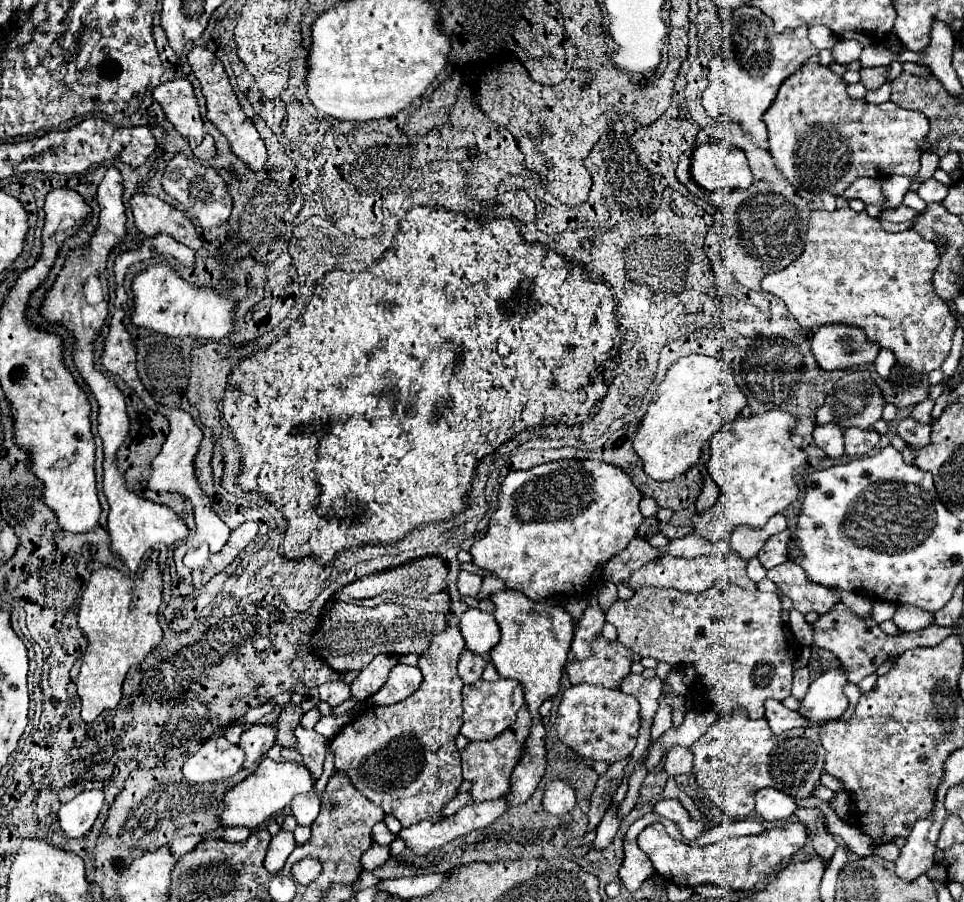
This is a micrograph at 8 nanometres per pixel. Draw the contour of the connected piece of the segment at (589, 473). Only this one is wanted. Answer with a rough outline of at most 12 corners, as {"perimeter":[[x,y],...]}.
{"perimeter":[[603,461],[511,471],[473,563],[587,597],[643,517]]}

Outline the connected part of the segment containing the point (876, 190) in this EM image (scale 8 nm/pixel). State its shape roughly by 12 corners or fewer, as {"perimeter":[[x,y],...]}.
{"perimeter":[[857,179],[839,197],[883,203],[877,179]]}

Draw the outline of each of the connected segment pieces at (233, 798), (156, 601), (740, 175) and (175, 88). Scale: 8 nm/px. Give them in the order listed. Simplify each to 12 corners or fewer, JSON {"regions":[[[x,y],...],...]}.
{"regions":[[[265,757],[231,787],[221,827],[257,829],[313,787],[299,763]],[[157,551],[141,577],[93,571],[77,621],[89,645],[85,723],[117,707],[163,637]],[[725,141],[699,145],[689,175],[709,193],[747,189],[743,151]],[[189,79],[153,89],[165,119],[183,137],[203,139]]]}

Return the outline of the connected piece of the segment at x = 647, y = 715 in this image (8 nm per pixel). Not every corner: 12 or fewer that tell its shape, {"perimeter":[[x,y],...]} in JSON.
{"perimeter":[[625,677],[621,691],[641,703],[637,743],[649,747],[649,731],[661,695],[659,677]]}

